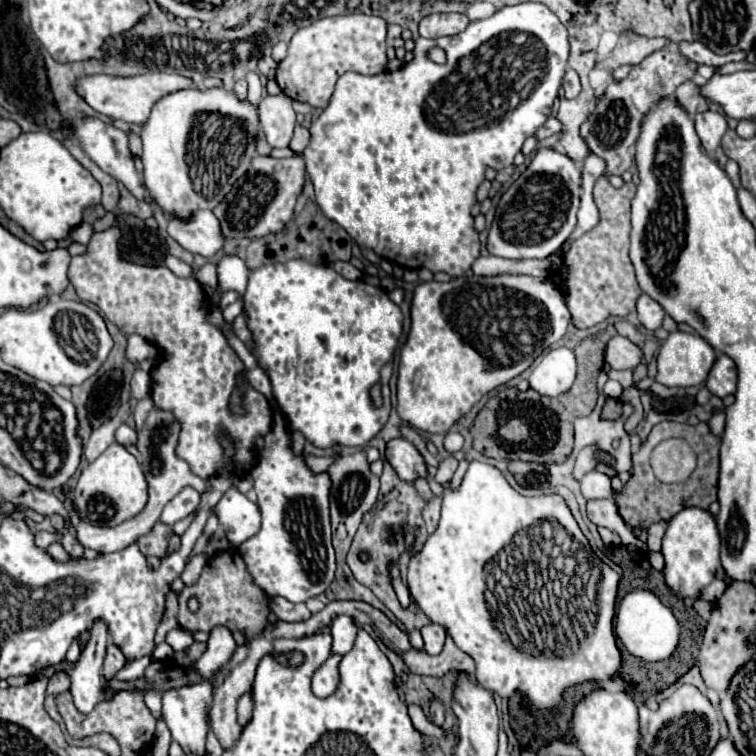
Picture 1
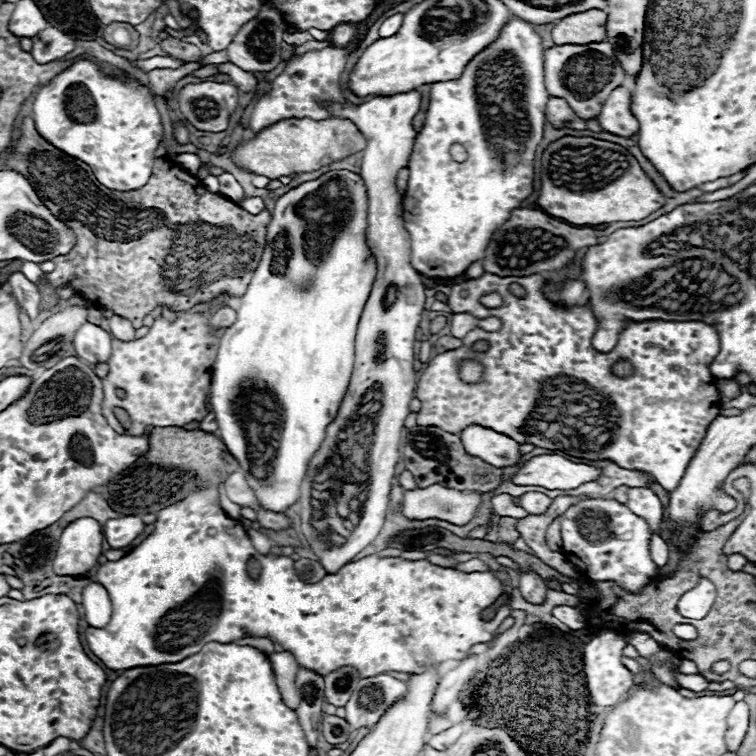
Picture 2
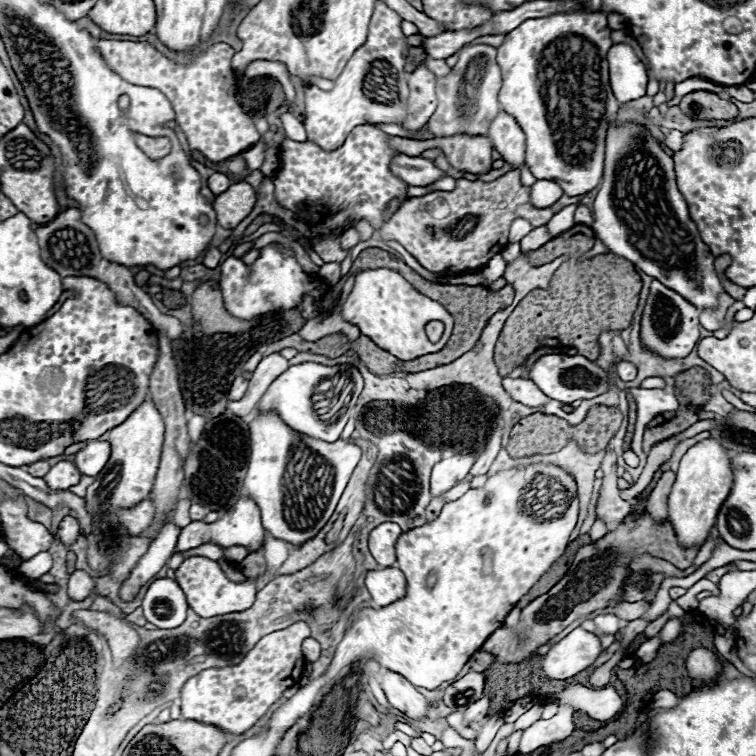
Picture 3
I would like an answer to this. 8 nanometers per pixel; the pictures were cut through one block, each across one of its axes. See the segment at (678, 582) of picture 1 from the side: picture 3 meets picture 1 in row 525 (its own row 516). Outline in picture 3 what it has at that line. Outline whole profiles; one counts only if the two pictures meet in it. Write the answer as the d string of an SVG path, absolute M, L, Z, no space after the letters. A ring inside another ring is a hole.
M706 438L694 444L680 460L680 468L676 472L676 482L672 486L668 498L668 520L674 524L678 532L678 540L682 544L698 544L702 546L708 538L710 528L716 522L716 514L724 500L728 498L734 482L734 468L730 450L716 438Z

